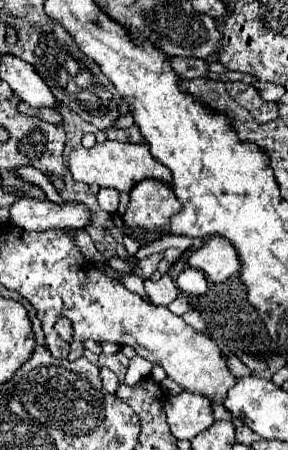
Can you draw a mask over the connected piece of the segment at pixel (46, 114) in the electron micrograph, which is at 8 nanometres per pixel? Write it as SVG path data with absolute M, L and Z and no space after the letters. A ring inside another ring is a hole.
M21 103L19 105L19 111L23 111L25 115L31 115L31 117L37 117L37 119L43 119L43 121L49 121L49 123L55 123L55 125L61 125L63 123L63 117L61 113L55 109L55 107L43 107L43 109L31 109L27 107L27 103Z

